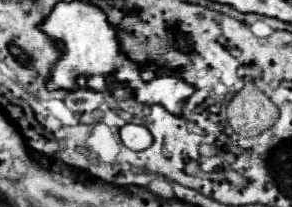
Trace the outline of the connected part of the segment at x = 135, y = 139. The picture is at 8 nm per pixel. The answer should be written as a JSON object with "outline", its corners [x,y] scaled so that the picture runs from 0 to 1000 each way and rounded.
{"outline":[[[479,599],[418,609],[411,618],[411,667],[418,667],[425,705],[438,705],[445,725],[500,725],[527,686],[514,628],[500,628],[500,609],[479,609]]]}

